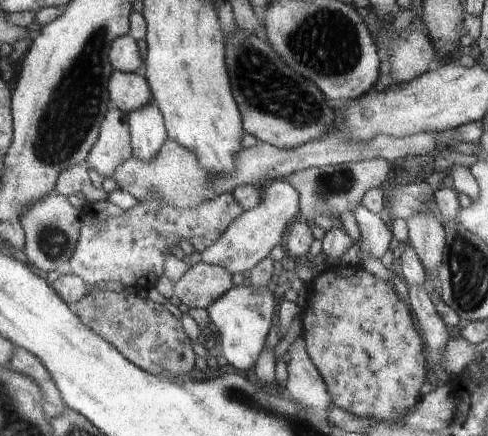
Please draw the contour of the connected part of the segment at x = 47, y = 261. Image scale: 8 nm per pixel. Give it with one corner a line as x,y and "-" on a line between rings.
54,192
40,201
34,201
34,205
26,209
20,219
27,237
25,255
28,262
51,275
57,275
68,269
68,263
76,253
80,238
80,227
82,227
80,209
76,209
63,195

